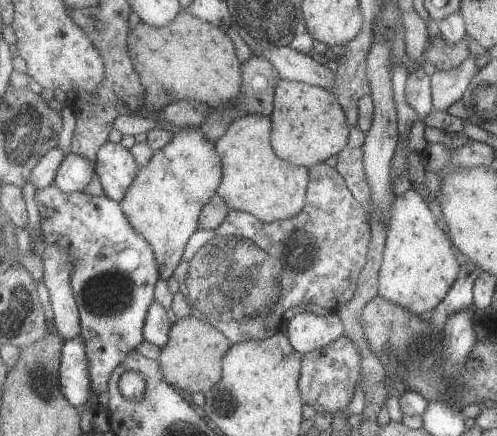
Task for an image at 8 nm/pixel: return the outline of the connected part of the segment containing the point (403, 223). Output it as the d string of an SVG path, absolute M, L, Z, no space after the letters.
M413 189L396 198L389 229L379 272L379 295L413 314L435 311L445 301L461 273L462 266L455 256L452 239L437 224L427 200Z

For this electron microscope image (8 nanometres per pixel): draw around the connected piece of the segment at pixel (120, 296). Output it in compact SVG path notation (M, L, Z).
M49 186L37 190L37 204L42 218L41 226L47 242L57 242L67 245L69 254L75 266L72 286L80 307L82 338L85 340L90 375L92 376L92 392L89 407L96 411L109 411L109 380L113 372L125 362L125 358L141 347L146 340L144 336L145 324L150 307L156 302L156 285L161 279L161 266L157 262L153 246L143 234L139 234L121 204L107 196L92 196L84 191L67 193L59 186Z

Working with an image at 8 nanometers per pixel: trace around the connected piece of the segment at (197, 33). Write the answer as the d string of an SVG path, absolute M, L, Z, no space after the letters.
M185 9L167 27L157 28L141 21L129 34L128 42L131 60L135 64L135 70L141 76L141 84L147 94L143 109L149 112L157 112L171 102L181 100L195 100L195 102L209 105L212 109L217 109L229 100L238 101L246 91L242 87L241 60L237 58L237 48L231 36L225 30L221 30L221 27L193 16Z

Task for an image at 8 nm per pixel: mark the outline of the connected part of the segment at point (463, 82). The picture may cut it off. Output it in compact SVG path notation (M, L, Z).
M472 54L463 62L461 69L435 71L432 75L433 105L441 111L449 110L453 104L462 101L470 81L480 72L477 58Z

